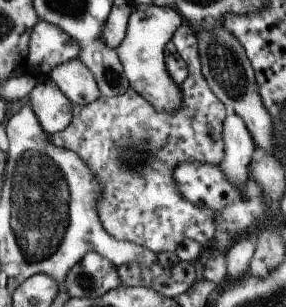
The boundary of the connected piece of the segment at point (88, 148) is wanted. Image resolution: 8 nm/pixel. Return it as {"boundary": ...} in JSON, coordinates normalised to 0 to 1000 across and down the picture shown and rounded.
{"boundary":[[[636,68],[594,137],[650,205],[650,254],[622,274],[633,342],[605,368],[549,368],[448,283],[423,309],[350,309],[304,342],[252,339],[241,407],[171,443],[185,472],[262,495],[318,550],[353,622],[339,707],[367,759],[413,788],[462,788],[538,827],[605,821],[640,782],[689,785],[717,805],[745,772],[745,687],[647,655],[598,564],[633,524],[724,537],[762,528],[762,404],[797,365],[703,244],[671,88]]]}

